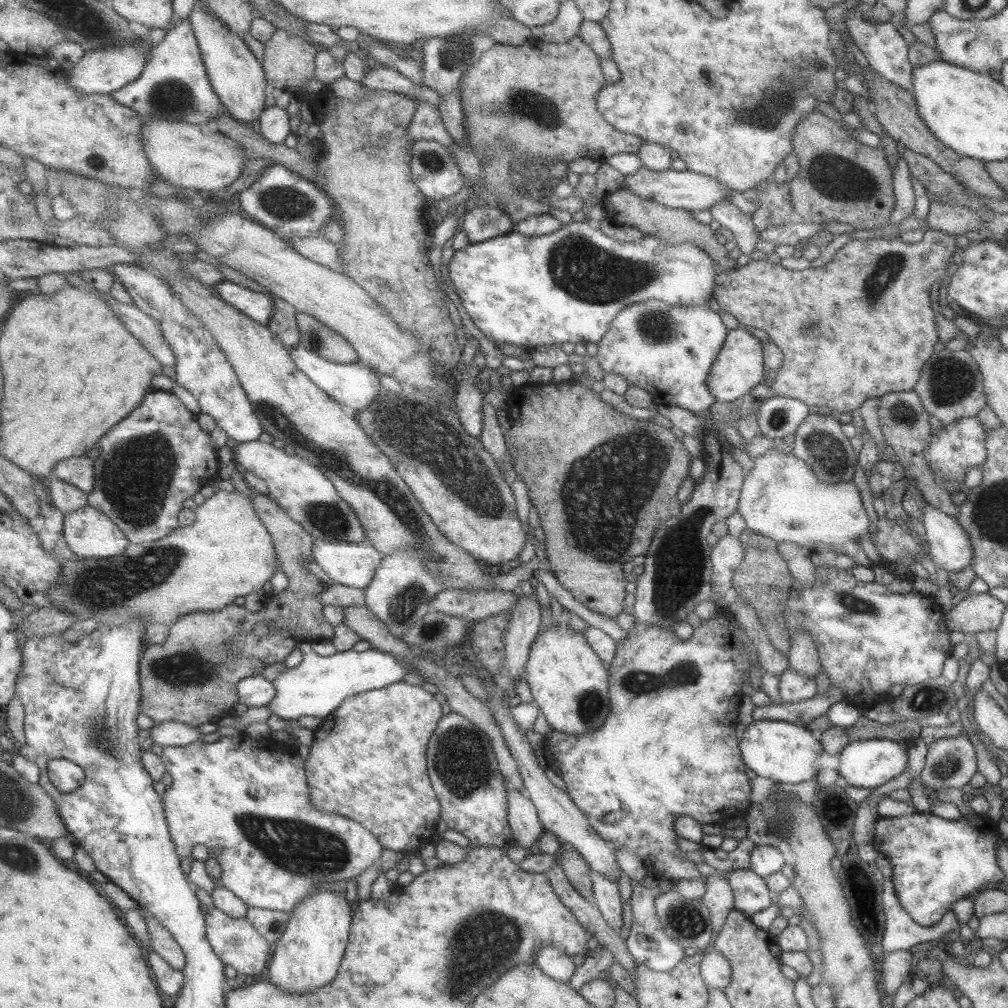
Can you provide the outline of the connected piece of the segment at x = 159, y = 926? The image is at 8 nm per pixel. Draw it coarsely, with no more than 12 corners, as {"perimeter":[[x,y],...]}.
{"perimeter":[[137,905],[150,932],[150,949],[173,968],[187,956],[174,934],[146,906]]}

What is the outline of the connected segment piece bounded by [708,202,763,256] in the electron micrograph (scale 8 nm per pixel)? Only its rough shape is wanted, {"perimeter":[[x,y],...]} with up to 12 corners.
{"perimeter":[[730,202],[711,204],[715,227],[731,231],[741,255],[749,256],[762,235]]}

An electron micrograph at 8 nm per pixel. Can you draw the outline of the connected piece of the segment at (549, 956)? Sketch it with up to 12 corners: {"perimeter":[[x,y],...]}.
{"perimeter":[[542,946],[536,964],[555,980],[569,983],[578,970],[572,956]]}

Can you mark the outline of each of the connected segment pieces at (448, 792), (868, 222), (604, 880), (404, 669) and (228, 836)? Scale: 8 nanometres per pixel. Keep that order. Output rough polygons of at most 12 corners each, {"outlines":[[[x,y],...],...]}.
{"outlines":[[[455,712],[431,738],[446,825],[514,841],[509,785],[488,736]],[[815,109],[792,130],[802,222],[855,230],[895,206],[881,147]],[[593,873],[592,896],[607,926],[621,928],[617,881]],[[379,649],[321,656],[277,675],[266,706],[325,720],[347,698],[403,682],[411,661]],[[249,734],[163,748],[178,855],[293,912],[379,865],[310,801],[306,759]]]}

